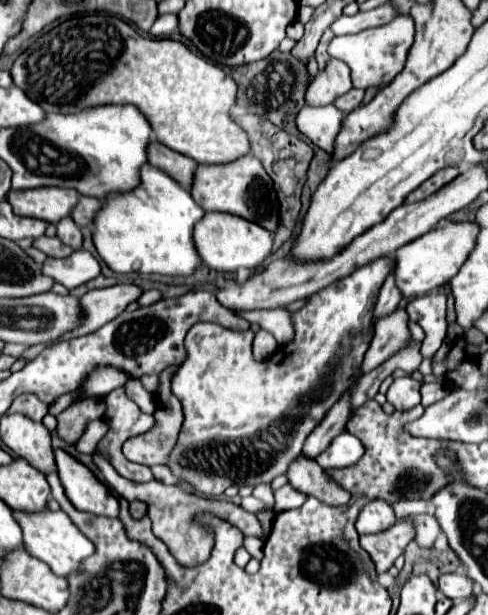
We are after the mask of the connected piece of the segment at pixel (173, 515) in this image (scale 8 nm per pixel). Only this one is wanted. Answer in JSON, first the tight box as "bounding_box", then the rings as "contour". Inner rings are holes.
{"bounding_box":[105,479,265,567],"contour":[[[107,479],[105,481],[111,481],[109,485],[119,493],[123,495],[127,501],[133,501],[133,499],[139,499],[143,503],[147,503],[147,515],[151,517],[151,523],[153,523],[153,533],[169,547],[171,555],[177,559],[177,563],[181,563],[183,567],[197,567],[201,563],[205,563],[209,559],[211,550],[214,545],[213,531],[209,527],[197,523],[197,515],[201,511],[209,511],[211,515],[217,515],[219,519],[225,519],[229,521],[229,525],[237,527],[243,537],[257,537],[257,539],[265,539],[263,531],[261,531],[261,523],[255,515],[243,511],[239,505],[233,505],[229,503],[227,499],[225,501],[217,501],[217,499],[207,499],[207,497],[201,497],[201,495],[195,495],[195,493],[185,493],[181,487],[173,487],[173,485],[165,485],[161,481],[151,481],[151,483],[113,483],[113,479]]]}

